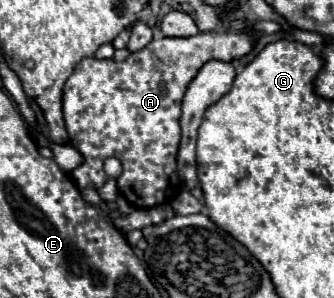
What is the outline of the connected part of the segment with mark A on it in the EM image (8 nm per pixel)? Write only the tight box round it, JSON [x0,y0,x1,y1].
[62,30,256,208]

